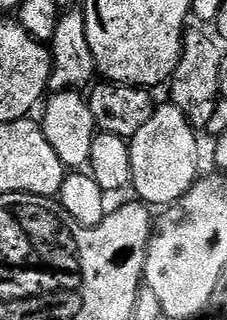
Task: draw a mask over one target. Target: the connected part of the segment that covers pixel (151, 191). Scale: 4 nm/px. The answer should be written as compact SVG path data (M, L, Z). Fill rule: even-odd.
M170 101L164 103L157 106L150 121L146 121L142 129L138 129L138 133L128 145L132 170L131 190L136 190L135 198L141 204L152 207L169 207L179 202L192 188L200 173L200 145L194 128L177 106Z

